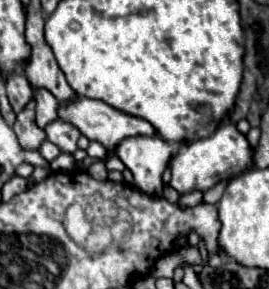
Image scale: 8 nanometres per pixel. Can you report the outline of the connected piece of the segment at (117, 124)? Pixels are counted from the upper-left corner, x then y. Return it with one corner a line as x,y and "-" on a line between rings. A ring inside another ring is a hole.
74,98
70,100
68,104
60,104
60,110
58,110
58,116
70,124
74,124
88,140
96,140
100,142
107,150
107,157
112,157
111,151
124,140
124,138
130,138
130,136
158,136
154,126
144,120
144,118
138,118
138,116
132,116
132,114
124,114
116,108
112,108
110,104
102,102
102,100
90,100
90,98

